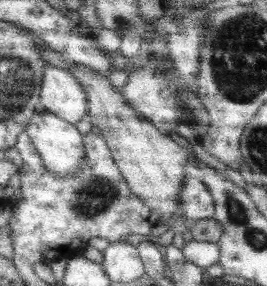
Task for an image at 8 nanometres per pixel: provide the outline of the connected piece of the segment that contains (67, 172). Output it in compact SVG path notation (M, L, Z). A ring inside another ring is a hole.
M50 112L38 113L30 118L25 132L41 157L43 166L57 178L69 178L81 166L85 156L83 137L74 124Z

